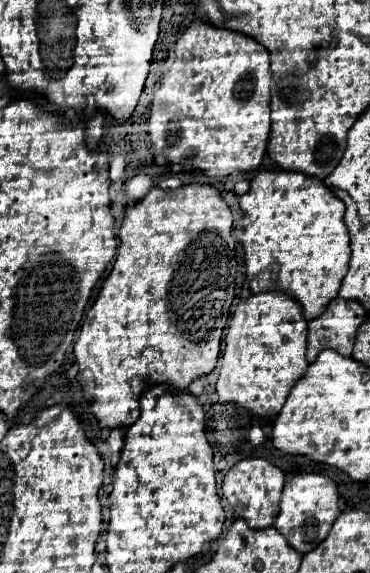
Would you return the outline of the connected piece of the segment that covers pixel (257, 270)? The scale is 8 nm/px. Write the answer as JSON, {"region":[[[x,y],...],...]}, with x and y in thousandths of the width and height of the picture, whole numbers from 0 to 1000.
{"region":[[[708,297],[681,311],[670,339],[649,346],[649,363],[654,380],[638,387],[632,405],[659,429],[665,482],[681,513],[768,510],[816,534],[827,562],[859,555],[859,548],[870,548],[870,541],[881,541],[881,534],[914,517],[924,485],[941,471],[946,426],[941,398],[930,391],[930,353],[859,311],[838,311],[811,300]]]}

